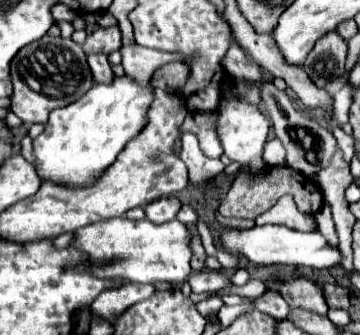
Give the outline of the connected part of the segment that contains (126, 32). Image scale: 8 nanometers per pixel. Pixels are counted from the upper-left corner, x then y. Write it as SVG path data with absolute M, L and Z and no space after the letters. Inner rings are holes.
M132 26L120 28L122 30L122 66L126 74L134 76L138 82L148 84L154 70L162 68L170 62L184 62L184 56L178 54L166 54L158 50L146 50L134 42Z

